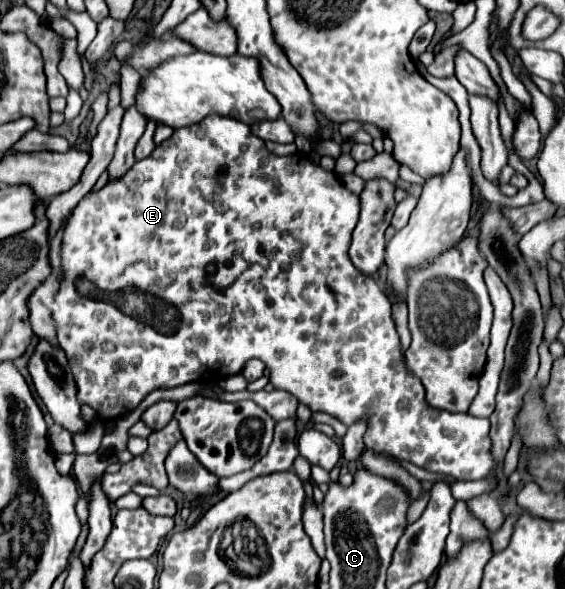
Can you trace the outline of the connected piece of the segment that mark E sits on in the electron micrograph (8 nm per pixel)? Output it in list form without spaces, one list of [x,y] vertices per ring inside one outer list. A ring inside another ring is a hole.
[[[209,114],[207,118],[203,118],[203,122],[195,126],[175,130],[171,138],[161,142],[161,154],[155,152],[135,162],[121,178],[113,178],[101,190],[89,192],[79,202],[79,206],[73,210],[73,216],[65,224],[61,242],[61,278],[59,278],[59,290],[55,294],[53,320],[57,324],[57,340],[65,350],[69,366],[73,370],[79,404],[91,406],[103,422],[117,422],[119,418],[135,410],[143,402],[143,398],[153,390],[175,388],[189,382],[211,382],[229,378],[233,374],[239,374],[247,364],[247,360],[257,358],[269,368],[269,381],[274,388],[291,392],[311,412],[331,414],[345,426],[351,426],[359,418],[365,418],[367,422],[367,432],[363,436],[365,448],[375,452],[387,452],[399,460],[407,460],[419,468],[443,474],[453,480],[485,478],[493,466],[493,458],[489,454],[491,448],[489,420],[471,416],[467,412],[439,410],[427,404],[423,384],[405,366],[399,334],[395,330],[395,322],[391,316],[391,302],[385,298],[383,290],[371,276],[355,270],[355,264],[349,258],[351,234],[357,224],[357,216],[359,216],[359,196],[349,192],[341,184],[337,174],[327,172],[321,166],[313,166],[307,156],[301,156],[301,152],[291,156],[275,156],[267,152],[263,140],[253,136],[247,124],[235,122],[235,118],[227,118],[223,114]],[[129,286],[135,286],[143,292],[149,292],[151,296],[161,298],[163,310],[153,314],[147,322],[139,322],[135,318],[121,314],[113,304],[105,302],[101,296],[95,296],[95,290],[115,292]]]

